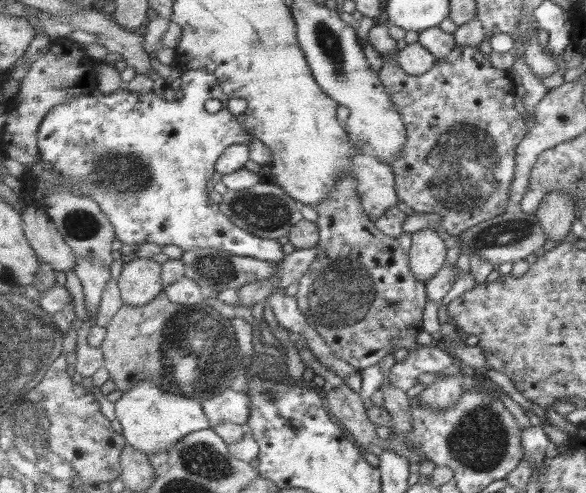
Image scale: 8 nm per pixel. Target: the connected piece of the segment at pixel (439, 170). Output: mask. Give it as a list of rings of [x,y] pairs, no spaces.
[[[388,24],[373,26],[369,42],[387,61],[380,76],[408,125],[404,153],[392,163],[402,201],[416,212],[442,213],[443,226],[453,236],[504,214],[509,207],[507,199],[515,173],[516,147],[527,134],[523,117],[515,111],[515,85],[505,70],[497,69],[492,59],[479,48],[458,45],[450,56],[439,60],[426,77],[409,75],[399,63],[401,50],[397,47],[397,39],[389,35]]]

